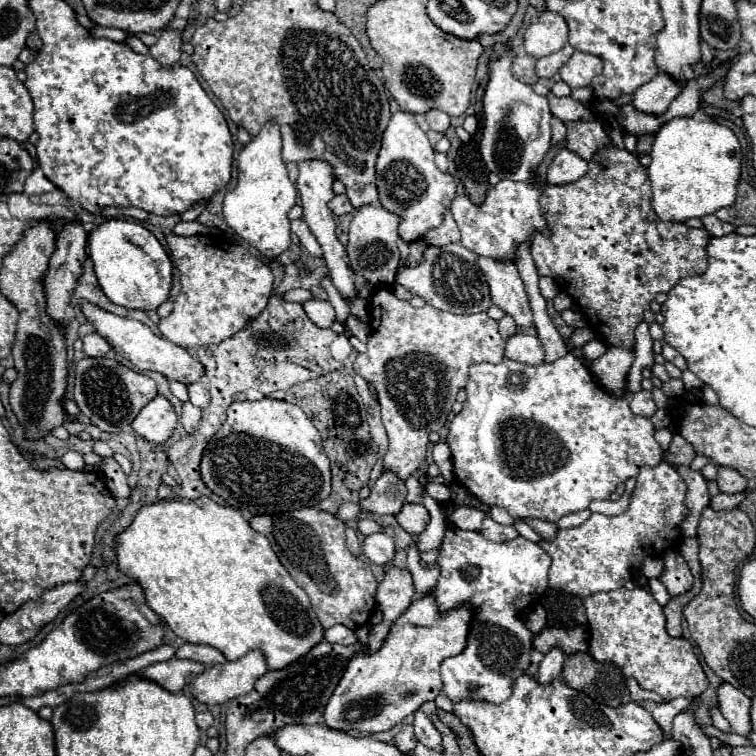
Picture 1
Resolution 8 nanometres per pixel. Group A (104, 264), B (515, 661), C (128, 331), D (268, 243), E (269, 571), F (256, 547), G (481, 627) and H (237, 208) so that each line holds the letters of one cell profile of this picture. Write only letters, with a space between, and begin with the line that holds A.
A
B G
C
D H
E F

